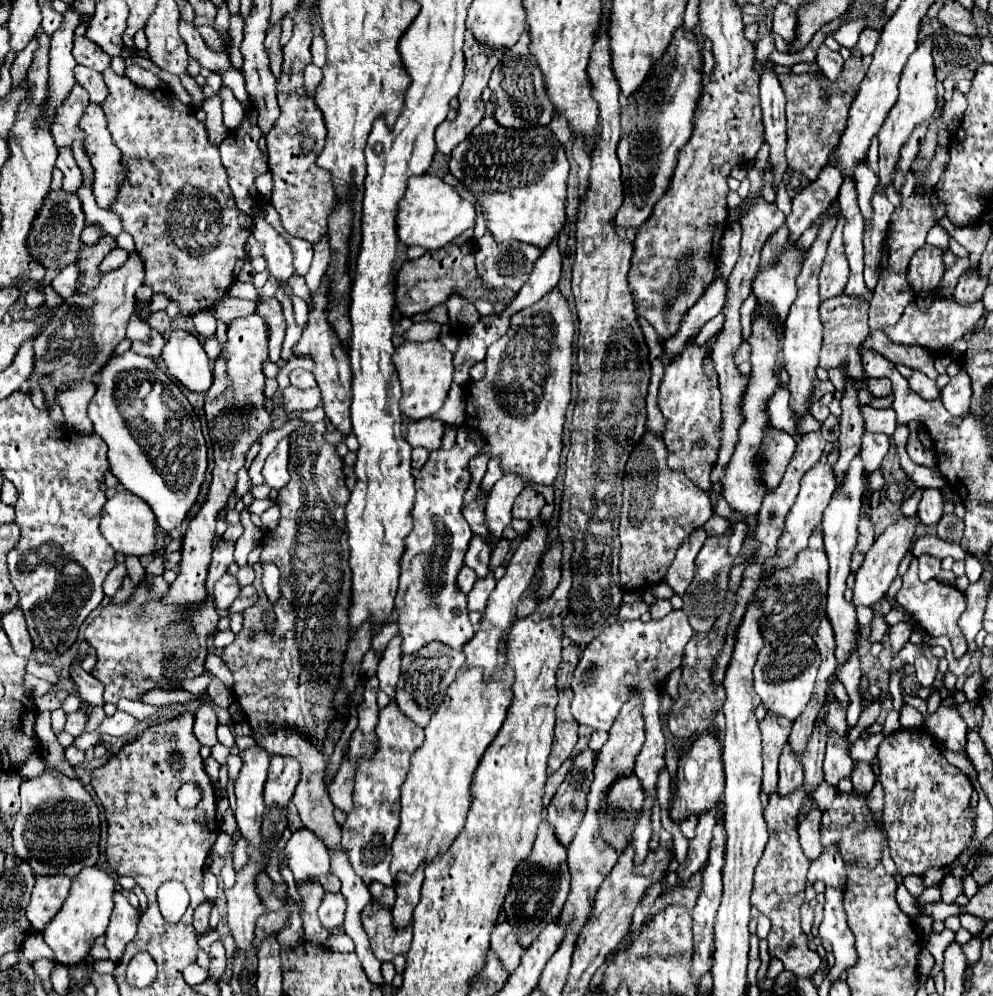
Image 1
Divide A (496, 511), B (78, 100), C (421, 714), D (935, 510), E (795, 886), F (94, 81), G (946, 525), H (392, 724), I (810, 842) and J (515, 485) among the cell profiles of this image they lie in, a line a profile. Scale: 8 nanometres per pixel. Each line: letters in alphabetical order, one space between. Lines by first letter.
A J
B
C
D
E
F
G
H
I

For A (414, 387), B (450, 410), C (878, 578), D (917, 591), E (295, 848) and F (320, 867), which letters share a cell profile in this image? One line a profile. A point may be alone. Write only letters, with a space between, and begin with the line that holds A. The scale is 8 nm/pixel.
A
B
C
D
E F

